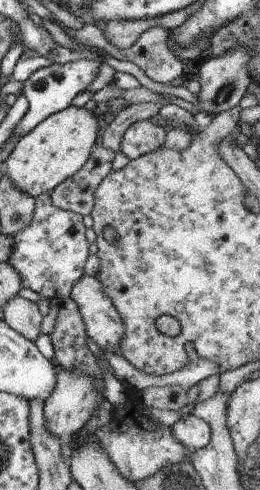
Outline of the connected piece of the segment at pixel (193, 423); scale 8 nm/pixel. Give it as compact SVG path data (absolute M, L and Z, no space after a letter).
M191 413L181 416L172 426L172 434L178 442L182 442L189 451L195 452L210 444L210 425Z

